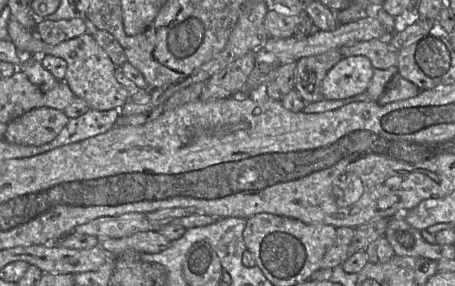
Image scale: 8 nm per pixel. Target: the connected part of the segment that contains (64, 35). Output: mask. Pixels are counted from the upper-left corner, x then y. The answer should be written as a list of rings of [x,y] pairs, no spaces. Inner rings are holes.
[[[78,18],[42,20],[37,23],[34,31],[43,42],[55,46],[86,33],[86,25]]]

